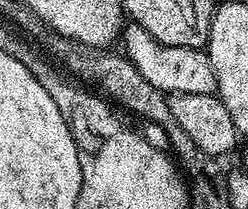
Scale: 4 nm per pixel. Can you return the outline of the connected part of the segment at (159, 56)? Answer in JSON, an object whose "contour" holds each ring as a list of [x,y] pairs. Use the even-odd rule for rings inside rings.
{"contour":[[[130,22],[123,31],[123,43],[125,39],[124,54],[130,63],[155,85],[155,89],[165,92],[166,96],[179,93],[207,93],[214,94],[217,89],[215,81],[215,69],[209,60],[208,50],[199,47],[180,47],[179,45],[163,45],[147,33],[138,23]]]}

